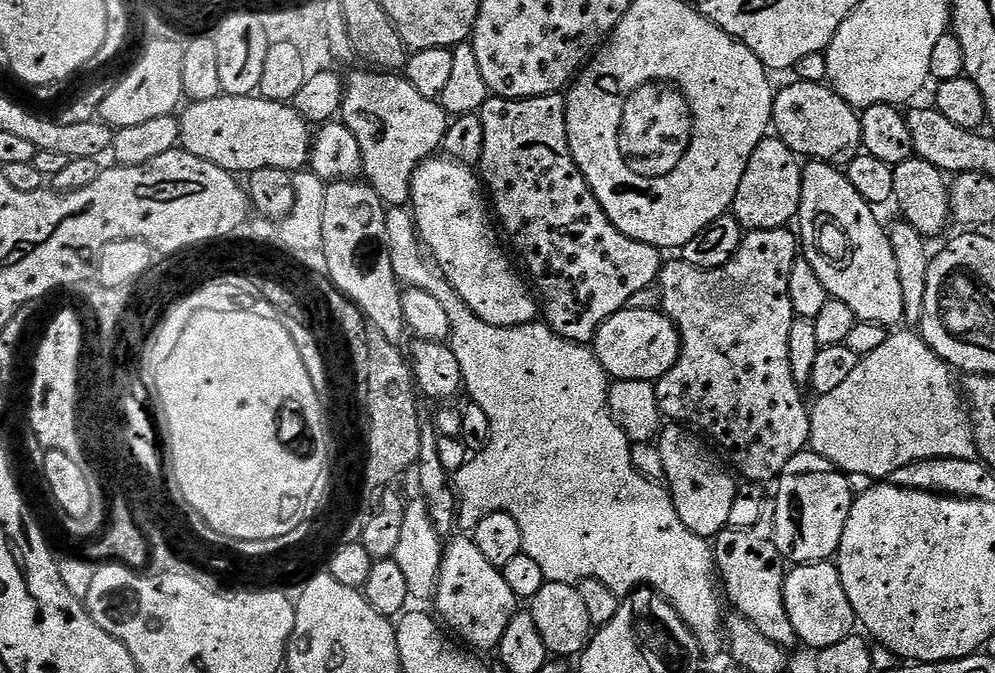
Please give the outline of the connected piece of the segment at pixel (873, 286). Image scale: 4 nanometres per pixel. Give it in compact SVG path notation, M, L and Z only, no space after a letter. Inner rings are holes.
M809 159L803 165L804 173L802 174L802 198L800 199L800 214L798 217L798 244L802 249L803 259L810 262L810 266L814 266L814 274L818 274L818 278L822 278L822 286L826 286L829 297L833 300L841 300L846 302L846 306L850 306L850 310L854 310L857 320L875 320L877 324L885 326L896 326L892 324L901 323L904 320L904 307L902 306L902 286L898 283L898 262L894 262L894 250L890 246L890 238L888 237L885 225L880 225L876 221L873 205L866 202L866 198L862 198L862 194L858 194L858 190L854 190L854 186L850 186L847 175L839 167L833 164L826 164L820 160Z

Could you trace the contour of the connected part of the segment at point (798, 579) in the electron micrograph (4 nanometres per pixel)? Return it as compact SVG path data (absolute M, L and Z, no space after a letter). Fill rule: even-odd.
M821 562L793 567L784 578L784 601L797 641L801 645L809 644L812 650L842 642L842 638L853 635L857 627L856 615L850 606L850 598L846 598L846 590L842 590L840 569L835 563Z

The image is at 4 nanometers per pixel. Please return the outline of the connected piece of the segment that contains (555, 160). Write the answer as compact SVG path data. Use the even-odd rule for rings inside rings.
M560 94L525 100L503 100L501 96L492 96L478 113L484 127L478 172L490 197L495 219L502 232L504 227L506 240L508 235L512 243L511 251L517 257L520 255L528 267L527 275L538 293L543 323L562 339L588 346L593 343L597 330L606 318L626 308L629 299L638 290L646 290L659 281L662 252L659 248L622 234L610 222L572 157L565 107L565 97Z

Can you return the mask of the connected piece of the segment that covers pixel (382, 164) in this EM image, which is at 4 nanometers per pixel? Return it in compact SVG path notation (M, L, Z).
M379 70L365 71L347 77L344 102L340 106L338 116L348 127L350 134L358 138L364 163L363 179L377 192L378 198L385 206L404 206L409 203L412 195L412 179L418 166L441 151L450 117L439 99L425 98L415 86L410 86L403 74L389 74L387 71Z

